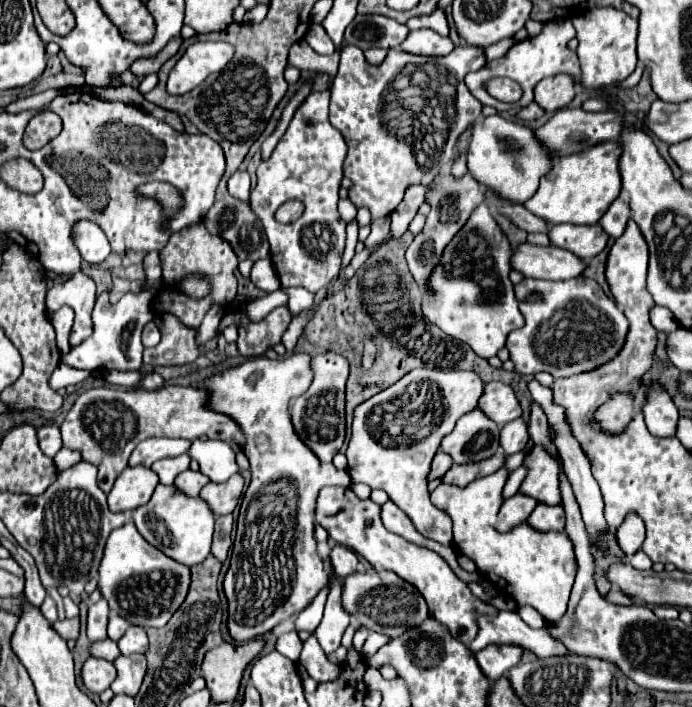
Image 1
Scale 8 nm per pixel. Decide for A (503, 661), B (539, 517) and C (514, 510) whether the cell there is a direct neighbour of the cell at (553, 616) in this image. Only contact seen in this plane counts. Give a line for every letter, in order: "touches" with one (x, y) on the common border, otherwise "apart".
A: apart
B: touches (542, 531)
C: touches (496, 521)

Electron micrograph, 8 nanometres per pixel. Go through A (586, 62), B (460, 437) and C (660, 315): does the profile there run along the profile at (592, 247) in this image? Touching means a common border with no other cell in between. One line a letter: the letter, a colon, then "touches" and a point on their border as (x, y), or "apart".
A: apart
B: apart
C: apart

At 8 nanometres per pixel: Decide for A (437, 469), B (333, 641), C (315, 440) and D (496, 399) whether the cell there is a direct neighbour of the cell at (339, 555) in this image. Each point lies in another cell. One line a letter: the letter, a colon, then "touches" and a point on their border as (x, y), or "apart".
A: apart
B: touches (333, 569)
C: apart
D: apart

